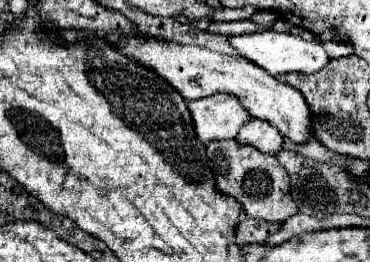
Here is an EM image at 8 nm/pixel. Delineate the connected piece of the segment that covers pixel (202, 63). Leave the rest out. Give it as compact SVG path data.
M115 34L105 38L113 38L125 54L129 54L143 66L157 72L161 78L165 78L177 92L183 94L185 100L197 100L217 92L229 92L241 100L241 104L249 110L253 118L267 120L271 126L275 126L285 138L293 140L295 144L307 144L313 138L311 112L301 92L285 82L279 82L263 68L257 68L257 64L253 64L251 60L231 58L231 56L211 52L207 48L183 46L171 40L157 40L145 36Z

